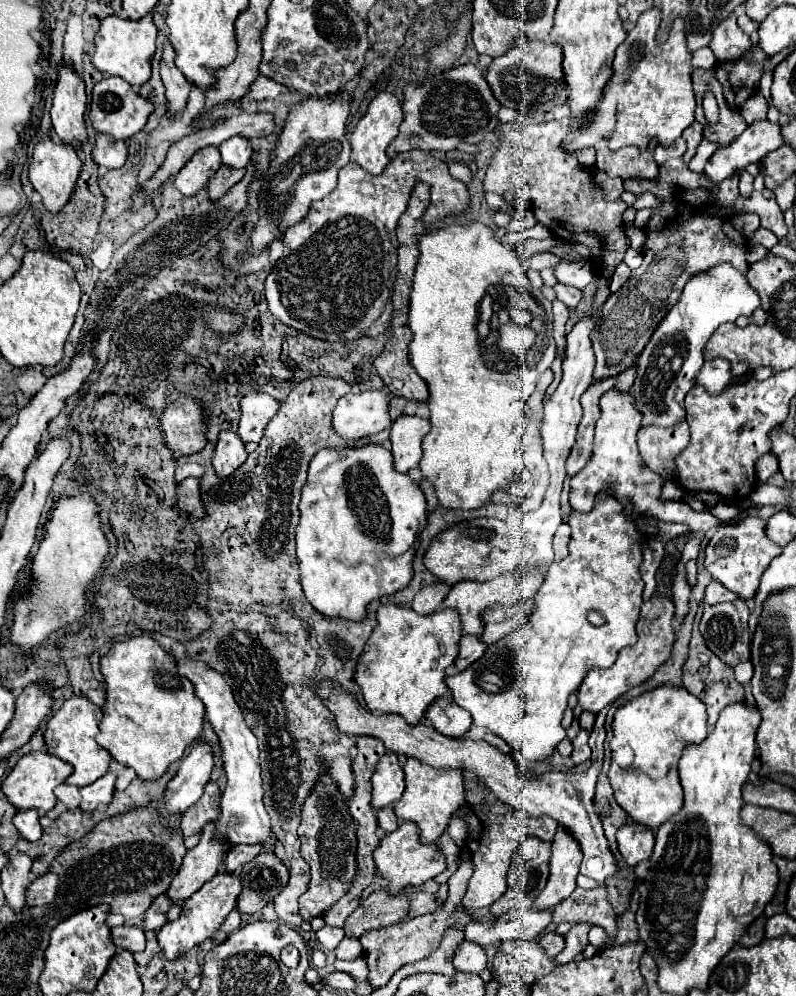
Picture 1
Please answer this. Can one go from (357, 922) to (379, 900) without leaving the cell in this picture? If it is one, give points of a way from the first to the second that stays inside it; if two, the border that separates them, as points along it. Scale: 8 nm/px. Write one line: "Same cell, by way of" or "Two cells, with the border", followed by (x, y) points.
Same cell, by way of (371, 914)

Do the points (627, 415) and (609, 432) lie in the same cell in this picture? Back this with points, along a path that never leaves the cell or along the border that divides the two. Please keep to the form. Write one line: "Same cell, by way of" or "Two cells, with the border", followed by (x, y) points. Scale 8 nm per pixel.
Same cell, by way of (618, 425)

